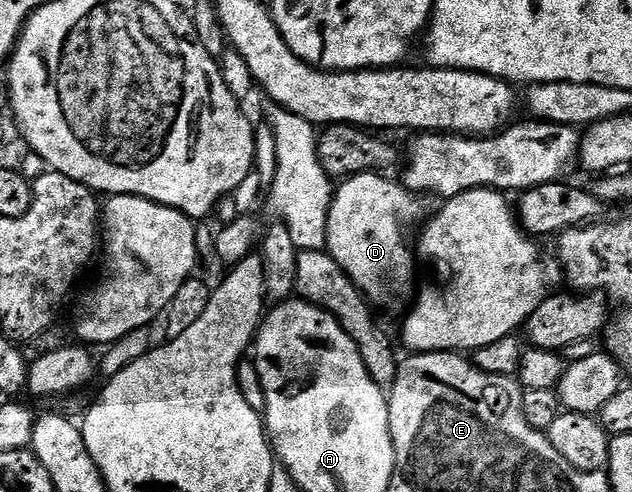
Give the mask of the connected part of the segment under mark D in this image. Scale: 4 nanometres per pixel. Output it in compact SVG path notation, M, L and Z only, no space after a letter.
M377 171L363 172L342 180L336 186L329 208L325 244L335 263L339 263L339 267L343 267L345 274L357 284L370 306L386 305L389 309L397 309L409 296L409 300L414 296L413 280L417 277L417 269L419 273L415 249L411 241L405 238L405 228L415 224L417 220L420 222L426 213L418 194L410 193L400 180L388 181L385 177L388 176Z

